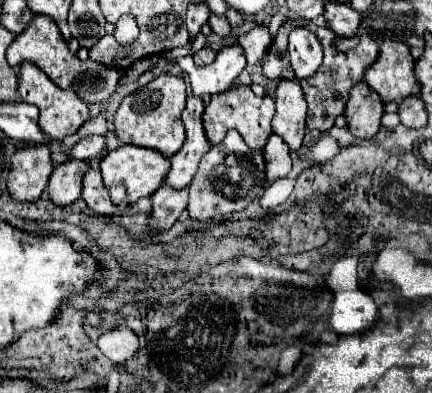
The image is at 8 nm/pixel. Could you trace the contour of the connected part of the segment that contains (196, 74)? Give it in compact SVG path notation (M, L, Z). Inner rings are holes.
M234 43L218 49L216 59L206 67L196 67L188 57L174 59L172 63L180 65L182 71L188 73L194 95L208 101L214 93L222 93L232 87L234 79L246 67L246 55L244 49L238 43Z

